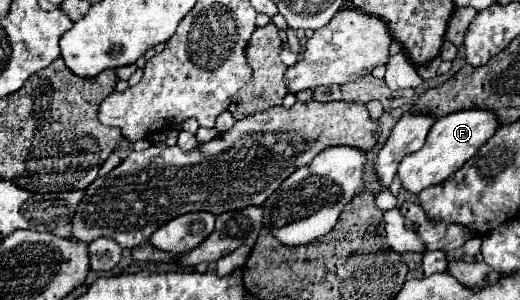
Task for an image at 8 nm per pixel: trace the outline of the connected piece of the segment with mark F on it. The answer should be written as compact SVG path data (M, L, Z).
M463 109L459 113L439 117L433 129L429 131L425 145L417 153L411 153L401 161L399 177L403 181L403 187L409 193L417 195L425 187L445 181L449 175L459 171L465 165L465 161L469 161L495 135L497 129L499 129L499 119L495 113L487 109Z

